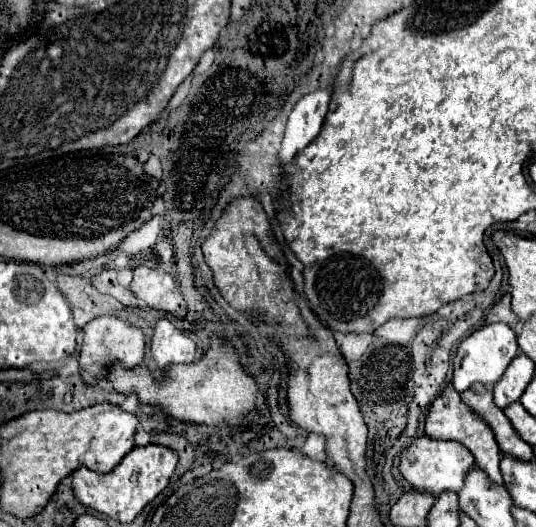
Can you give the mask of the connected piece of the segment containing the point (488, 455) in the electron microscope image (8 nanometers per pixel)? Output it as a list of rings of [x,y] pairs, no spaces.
[[[447,385],[443,389],[443,397],[437,397],[435,403],[431,405],[429,413],[427,413],[427,419],[425,419],[425,433],[427,433],[427,437],[437,439],[437,441],[457,441],[457,443],[465,445],[471,451],[471,455],[475,457],[475,465],[481,471],[485,471],[487,477],[493,483],[503,485],[503,477],[501,477],[501,471],[499,471],[499,461],[501,461],[503,455],[499,451],[499,445],[497,445],[489,425],[479,415],[471,413],[471,409],[467,409],[467,405],[461,401],[461,397],[453,389],[453,385]]]

